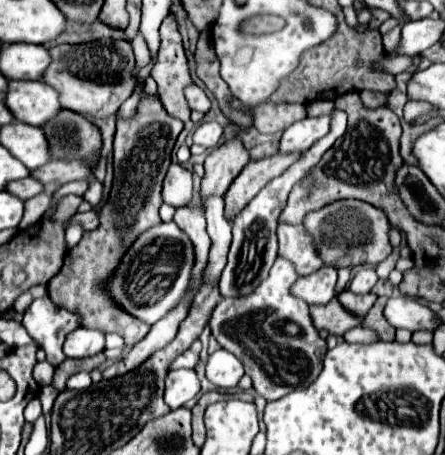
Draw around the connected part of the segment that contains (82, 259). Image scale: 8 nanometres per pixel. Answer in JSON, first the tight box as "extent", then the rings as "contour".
{"extent":[47,96,183,346],"contour":[[[145,96],[131,122],[117,122],[113,144],[113,188],[107,202],[97,210],[99,226],[85,232],[81,242],[65,254],[63,268],[47,284],[51,302],[77,314],[83,328],[103,330],[105,334],[117,332],[127,346],[135,346],[141,338],[145,338],[151,326],[123,310],[109,296],[107,284],[135,238],[161,222],[161,182],[171,164],[171,150],[181,130],[183,122],[179,118],[173,118],[159,100],[149,100]]]}

